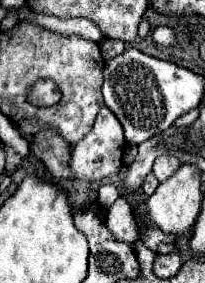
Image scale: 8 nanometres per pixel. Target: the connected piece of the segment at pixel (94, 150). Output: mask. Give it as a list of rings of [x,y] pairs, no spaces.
[[[101,107],[93,129],[73,147],[71,151],[71,173],[75,181],[81,183],[101,183],[105,181],[105,177],[109,177],[109,171],[121,171],[123,167],[123,149],[127,147],[125,135],[123,135],[123,127],[119,123],[119,119],[111,113],[111,109]]]

